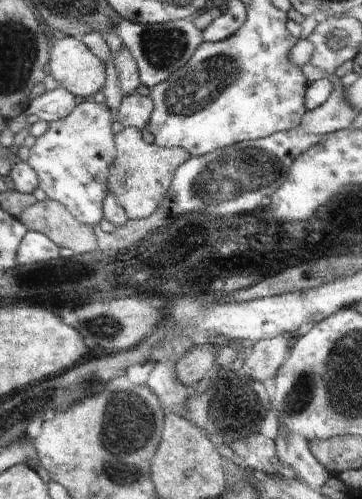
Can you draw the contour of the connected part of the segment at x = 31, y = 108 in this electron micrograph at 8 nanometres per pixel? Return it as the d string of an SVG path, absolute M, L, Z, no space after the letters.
M59 85L30 101L26 114L34 114L37 119L46 121L49 124L67 117L76 104L77 98L69 93L65 87Z

